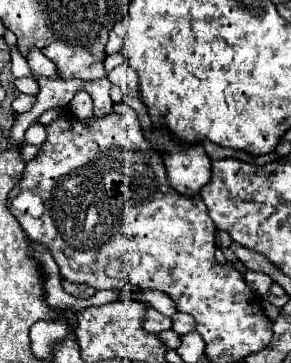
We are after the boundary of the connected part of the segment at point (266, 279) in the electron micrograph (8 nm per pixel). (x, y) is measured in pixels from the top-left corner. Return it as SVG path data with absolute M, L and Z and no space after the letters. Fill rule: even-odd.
M247 270L245 272L245 280L248 286L251 287L253 292L263 296L265 292L269 292L269 286L273 280L267 274L261 274L261 272L253 272L253 270Z

